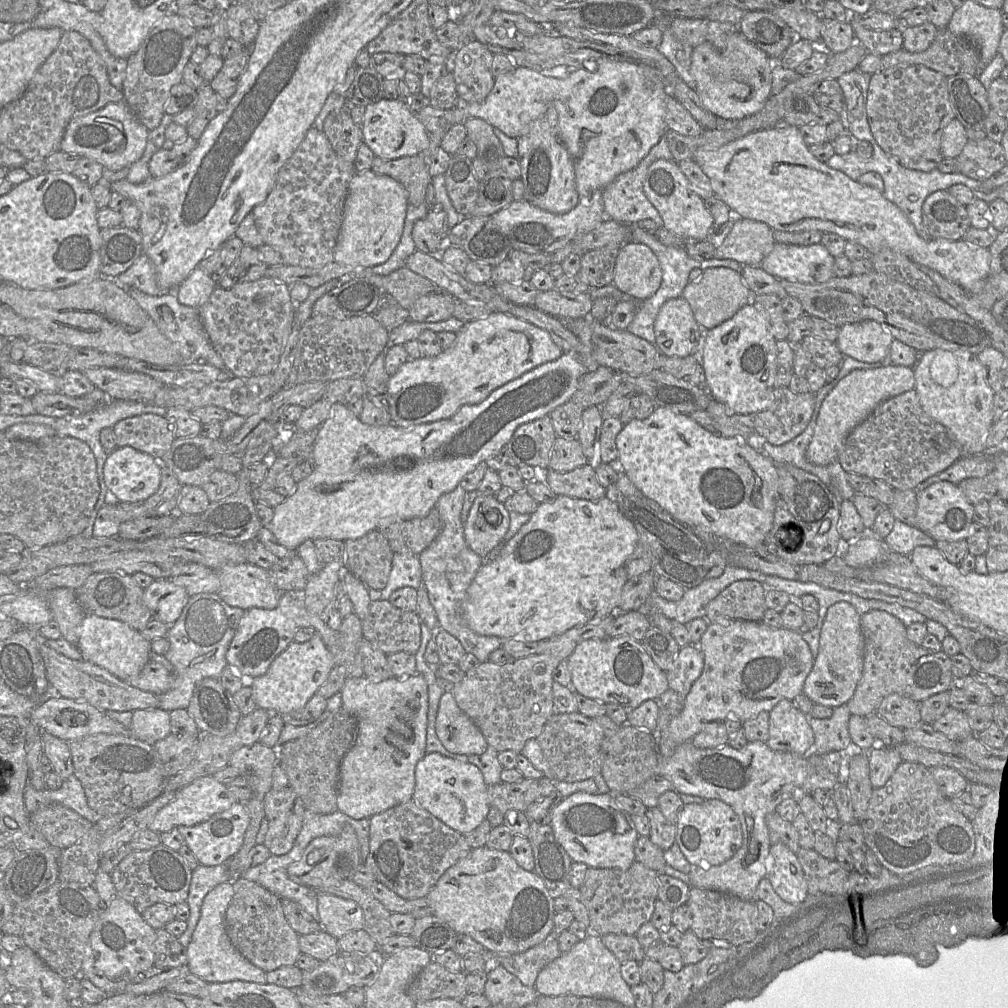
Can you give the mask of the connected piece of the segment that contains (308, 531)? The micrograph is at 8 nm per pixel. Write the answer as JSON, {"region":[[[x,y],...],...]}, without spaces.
{"region":[[[581,341],[573,349],[562,352],[556,360],[541,364],[518,378],[515,378],[501,387],[492,391],[489,396],[478,404],[468,404],[462,406],[453,416],[429,423],[416,424],[414,426],[398,426],[389,424],[386,426],[371,426],[363,423],[359,416],[355,415],[345,404],[336,403],[332,406],[330,415],[316,431],[316,439],[313,447],[313,472],[310,476],[297,483],[294,492],[274,508],[272,522],[269,529],[285,547],[296,550],[297,547],[306,540],[316,539],[336,539],[350,540],[358,539],[365,534],[382,527],[402,520],[408,520],[417,517],[425,517],[435,508],[439,497],[445,493],[454,490],[462,478],[474,470],[478,464],[485,462],[491,456],[501,451],[512,437],[518,426],[540,419],[549,415],[555,408],[571,400],[577,390],[580,379],[594,366],[592,359],[592,341],[591,347],[584,345]]]}

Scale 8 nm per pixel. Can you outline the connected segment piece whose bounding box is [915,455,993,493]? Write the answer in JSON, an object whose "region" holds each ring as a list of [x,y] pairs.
{"region":[[[962,455],[950,467],[921,482],[915,489],[919,493],[939,481],[949,481],[958,485],[962,480],[967,478],[984,477],[991,473],[992,469],[992,460],[987,457]]]}

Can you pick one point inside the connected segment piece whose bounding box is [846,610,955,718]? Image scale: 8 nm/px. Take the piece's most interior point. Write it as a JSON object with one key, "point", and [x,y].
{"point":[893,664]}

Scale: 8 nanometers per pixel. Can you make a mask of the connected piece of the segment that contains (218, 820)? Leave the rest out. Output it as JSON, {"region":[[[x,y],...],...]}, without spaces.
{"region":[[[235,802],[229,809],[215,814],[205,822],[195,826],[180,826],[177,829],[201,866],[217,866],[228,863],[239,852],[249,823],[250,817],[245,804]]]}

